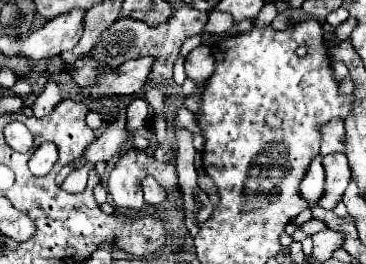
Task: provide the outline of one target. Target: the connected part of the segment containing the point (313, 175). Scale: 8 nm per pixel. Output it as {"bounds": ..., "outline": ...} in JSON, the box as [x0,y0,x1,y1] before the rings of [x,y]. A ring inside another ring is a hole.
{"bounds":[301,157,325,201],"outline":[[[315,157],[305,173],[305,179],[301,181],[301,197],[307,201],[319,201],[321,191],[325,191],[325,171],[321,165],[321,157]]]}

